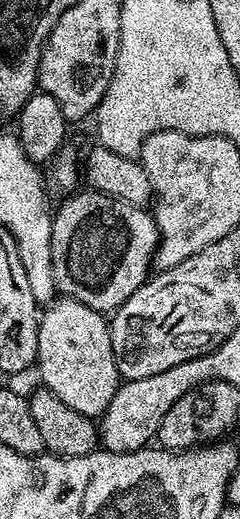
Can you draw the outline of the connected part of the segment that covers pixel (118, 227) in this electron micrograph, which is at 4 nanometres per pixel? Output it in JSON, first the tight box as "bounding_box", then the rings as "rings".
{"bounding_box":[51,193,159,312],"rings":[[[72,193],[62,199],[59,211],[51,220],[51,259],[56,291],[68,298],[76,298],[81,304],[100,312],[114,312],[123,305],[137,288],[148,281],[147,269],[152,269],[155,250],[159,247],[159,233],[152,215],[144,207],[131,206],[104,194]]]}

